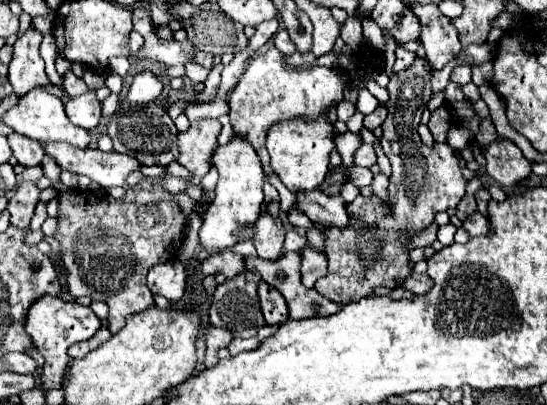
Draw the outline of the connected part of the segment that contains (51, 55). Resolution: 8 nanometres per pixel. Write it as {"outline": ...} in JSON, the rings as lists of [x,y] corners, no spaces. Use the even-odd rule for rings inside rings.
{"outline":[[[47,34],[43,37],[40,47],[40,54],[46,64],[46,73],[50,81],[56,85],[62,84],[62,78],[56,71],[55,62],[59,54],[56,50],[56,40],[53,34]]]}

